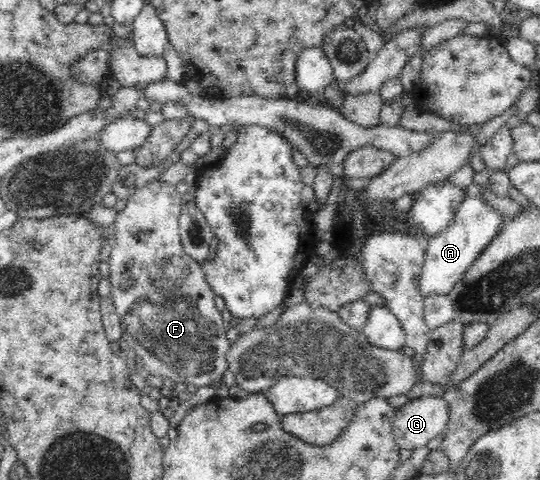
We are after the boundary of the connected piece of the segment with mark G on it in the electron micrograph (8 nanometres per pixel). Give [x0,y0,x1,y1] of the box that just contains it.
[392,396,449,450]

